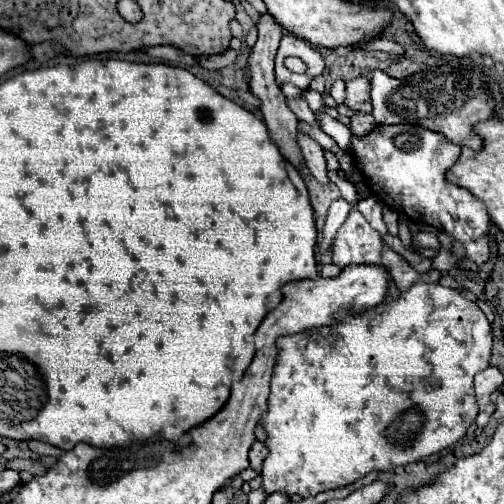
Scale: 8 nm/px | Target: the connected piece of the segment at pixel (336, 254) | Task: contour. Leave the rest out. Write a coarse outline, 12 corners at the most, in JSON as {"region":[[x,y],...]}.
{"region":[[354,206],[336,232],[332,262],[380,264],[382,236]]}

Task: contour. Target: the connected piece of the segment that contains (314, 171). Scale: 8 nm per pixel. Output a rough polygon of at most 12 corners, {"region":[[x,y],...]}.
{"region":[[298,134],[310,174],[328,184],[324,152],[318,142],[306,134]]}

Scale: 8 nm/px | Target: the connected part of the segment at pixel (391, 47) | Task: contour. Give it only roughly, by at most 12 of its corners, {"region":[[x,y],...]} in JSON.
{"region":[[388,38],[368,40],[360,44],[366,50],[384,50],[404,54],[404,46]]}

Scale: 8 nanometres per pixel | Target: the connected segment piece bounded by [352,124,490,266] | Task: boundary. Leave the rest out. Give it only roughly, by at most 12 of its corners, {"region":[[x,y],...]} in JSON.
{"region":[[412,124],[352,138],[386,206],[490,256],[490,216],[446,180],[462,146]]}

